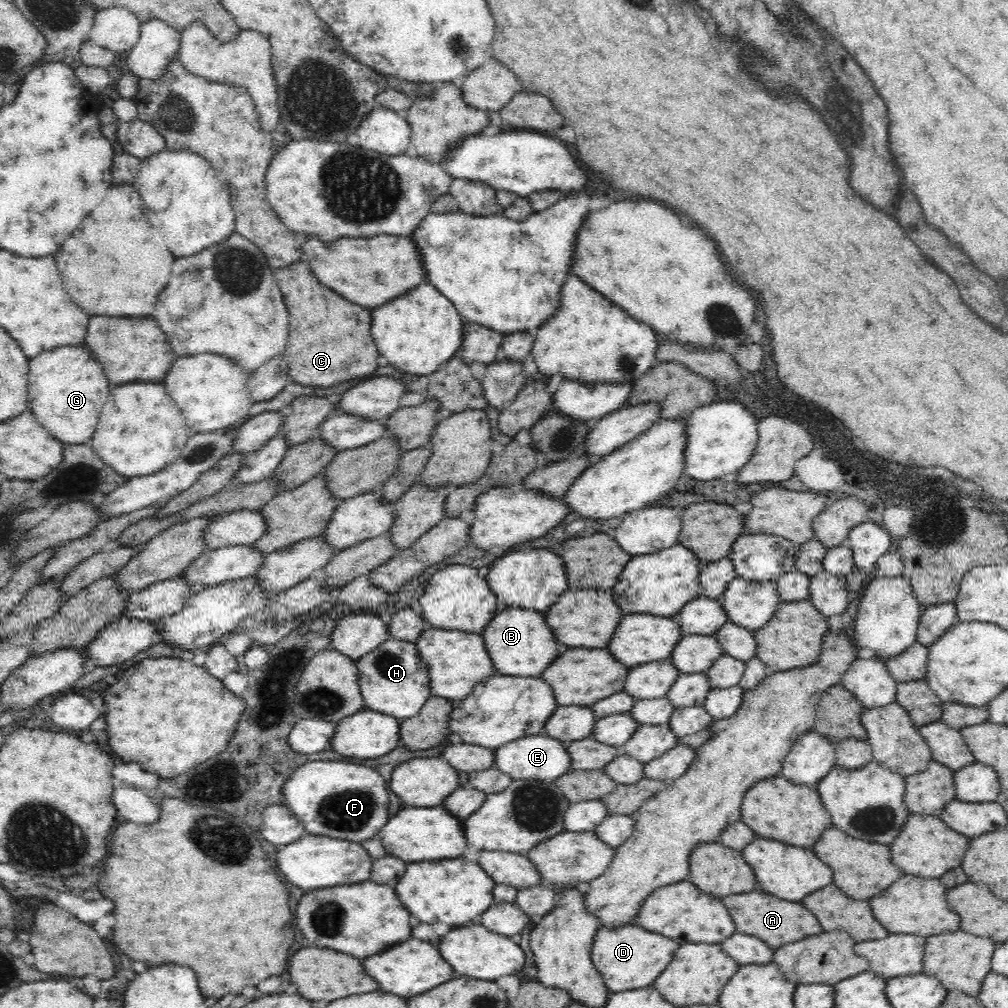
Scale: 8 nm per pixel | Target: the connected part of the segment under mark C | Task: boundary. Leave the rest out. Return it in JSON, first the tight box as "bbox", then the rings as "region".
{"bbox":[273,261,378,388],"region":[[[303,261],[273,268],[273,275],[280,284],[290,312],[290,336],[284,356],[294,382],[328,388],[336,382],[372,374],[378,368],[378,350],[370,336],[370,310],[352,304],[324,288],[311,272],[310,266]]]}

